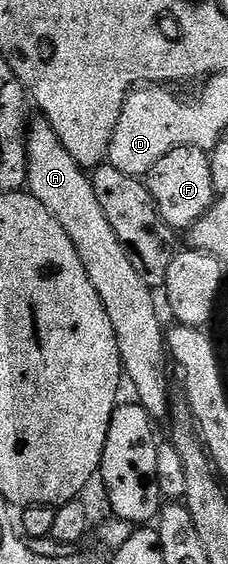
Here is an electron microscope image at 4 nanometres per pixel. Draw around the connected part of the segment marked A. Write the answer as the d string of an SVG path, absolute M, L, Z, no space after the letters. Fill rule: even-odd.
M34 117L27 126L25 151L27 152L28 193L32 194L39 204L51 212L51 216L67 232L71 244L75 244L75 252L79 252L79 260L83 260L83 268L95 288L95 292L103 300L103 308L107 308L107 316L111 316L111 328L115 328L115 336L121 353L121 365L124 377L133 385L136 401L151 415L154 420L168 415L171 410L169 398L169 378L165 373L171 367L167 357L167 330L161 327L161 318L157 315L157 302L153 299L154 291L143 280L139 280L139 272L131 265L123 244L119 244L119 236L115 236L103 207L95 196L92 177L71 160L71 152L63 148L59 136L55 136L55 128L47 119Z

